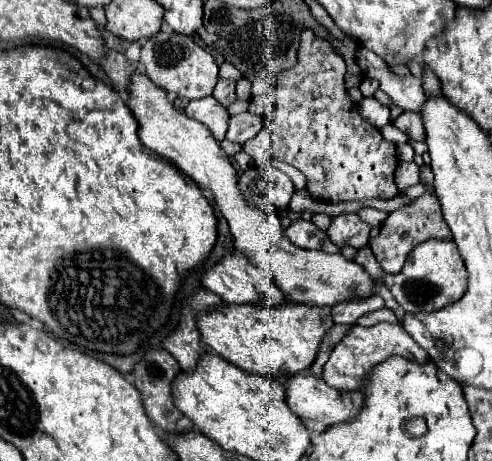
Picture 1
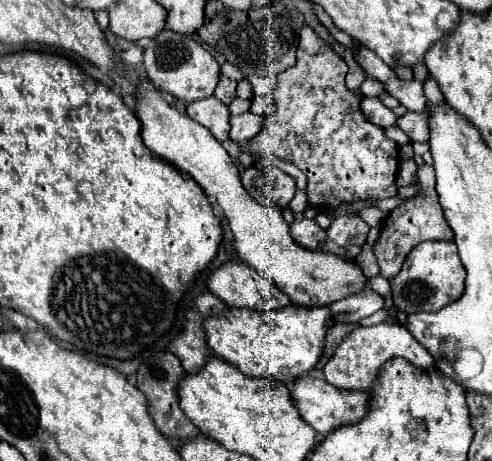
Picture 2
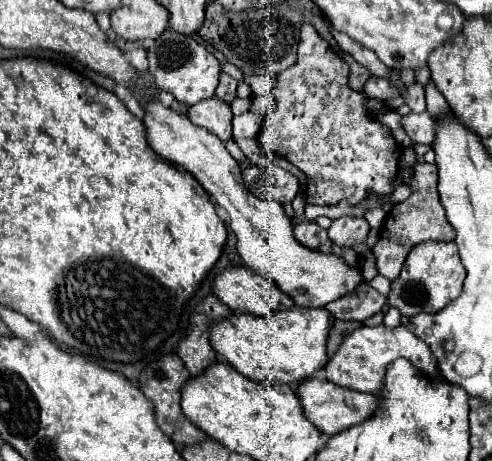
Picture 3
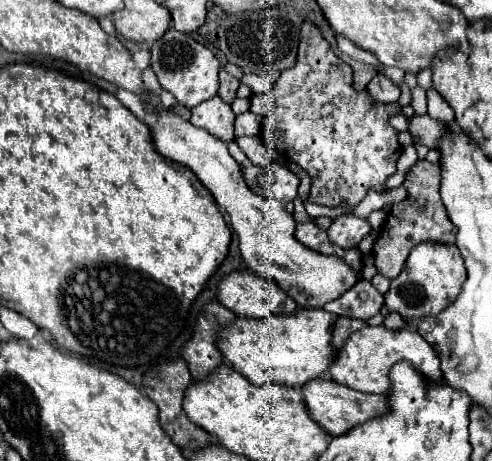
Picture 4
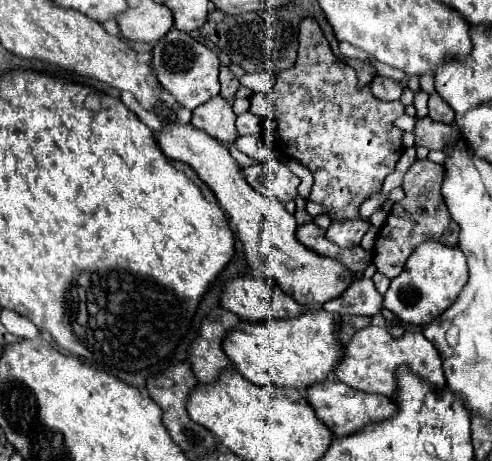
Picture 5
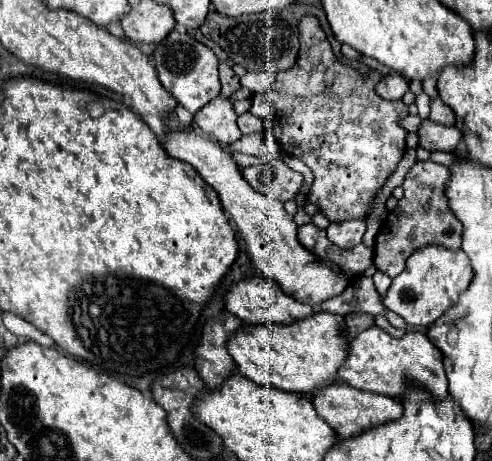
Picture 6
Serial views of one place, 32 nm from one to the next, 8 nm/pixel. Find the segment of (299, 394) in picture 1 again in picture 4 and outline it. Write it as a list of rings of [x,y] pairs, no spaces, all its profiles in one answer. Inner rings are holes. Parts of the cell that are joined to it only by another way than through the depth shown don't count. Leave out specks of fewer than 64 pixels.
[[[320,378],[320,380],[312,380],[312,384],[304,384],[302,394],[304,394],[304,404],[306,404],[308,412],[314,416],[316,424],[320,424],[320,428],[324,428],[330,436],[340,436],[340,434],[348,432],[350,428],[360,426],[360,424],[388,412],[386,396],[364,394],[358,390],[346,388],[342,384],[336,384],[330,378]]]

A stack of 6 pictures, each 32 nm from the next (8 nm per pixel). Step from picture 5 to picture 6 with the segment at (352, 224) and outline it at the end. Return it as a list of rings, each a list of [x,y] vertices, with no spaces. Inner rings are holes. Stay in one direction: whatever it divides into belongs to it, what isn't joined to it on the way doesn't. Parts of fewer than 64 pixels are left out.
[[[364,220],[332,222],[328,226],[328,240],[334,244],[360,244],[364,232],[366,232]]]

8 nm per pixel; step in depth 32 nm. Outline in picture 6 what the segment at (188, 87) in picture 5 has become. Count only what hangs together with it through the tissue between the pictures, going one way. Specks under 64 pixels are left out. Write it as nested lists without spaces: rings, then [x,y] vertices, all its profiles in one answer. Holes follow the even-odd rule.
[[[172,30],[154,50],[154,66],[162,86],[192,114],[214,100],[220,94],[220,80],[218,80],[218,58],[216,54],[188,36],[186,32]]]

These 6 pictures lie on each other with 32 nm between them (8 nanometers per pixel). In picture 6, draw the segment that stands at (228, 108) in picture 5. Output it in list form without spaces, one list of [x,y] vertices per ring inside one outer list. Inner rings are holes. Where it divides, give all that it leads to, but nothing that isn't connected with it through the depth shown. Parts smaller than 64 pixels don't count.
[[[218,96],[206,108],[200,108],[200,112],[194,114],[194,126],[212,134],[222,144],[236,142],[242,134],[236,126],[236,112],[232,108],[232,102],[228,98]]]

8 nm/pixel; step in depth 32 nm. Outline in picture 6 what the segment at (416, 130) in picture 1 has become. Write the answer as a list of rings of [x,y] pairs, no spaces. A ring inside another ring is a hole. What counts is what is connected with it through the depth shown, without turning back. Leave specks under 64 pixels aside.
[[[422,120],[418,128],[418,144],[430,152],[440,150],[440,152],[454,152],[460,146],[462,134],[456,126],[444,126],[436,124],[432,120]]]

